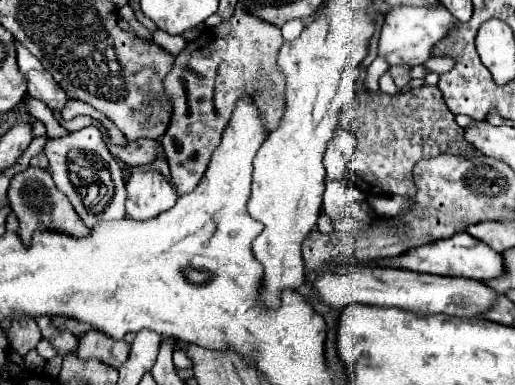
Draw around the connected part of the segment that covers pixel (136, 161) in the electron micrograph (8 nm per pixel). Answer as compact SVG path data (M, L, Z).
M106 131L106 141L108 141L108 149L112 155L120 157L122 161L134 167L152 163L162 153L160 145L154 139L136 139L136 141L126 141L126 145L116 145Z

